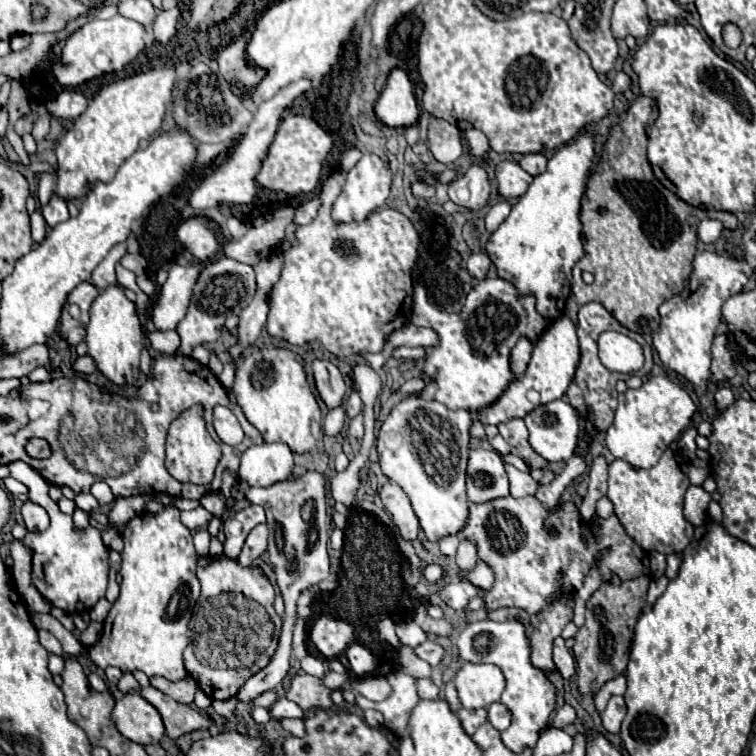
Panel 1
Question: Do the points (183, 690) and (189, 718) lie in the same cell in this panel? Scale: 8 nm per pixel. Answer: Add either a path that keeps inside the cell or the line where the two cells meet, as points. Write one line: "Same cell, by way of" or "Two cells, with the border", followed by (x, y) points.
Two cells, with the border (151, 684), (156, 689), (160, 689), (162, 693), (166, 693), (166, 695), (178, 701), (178, 703), (194, 706)

